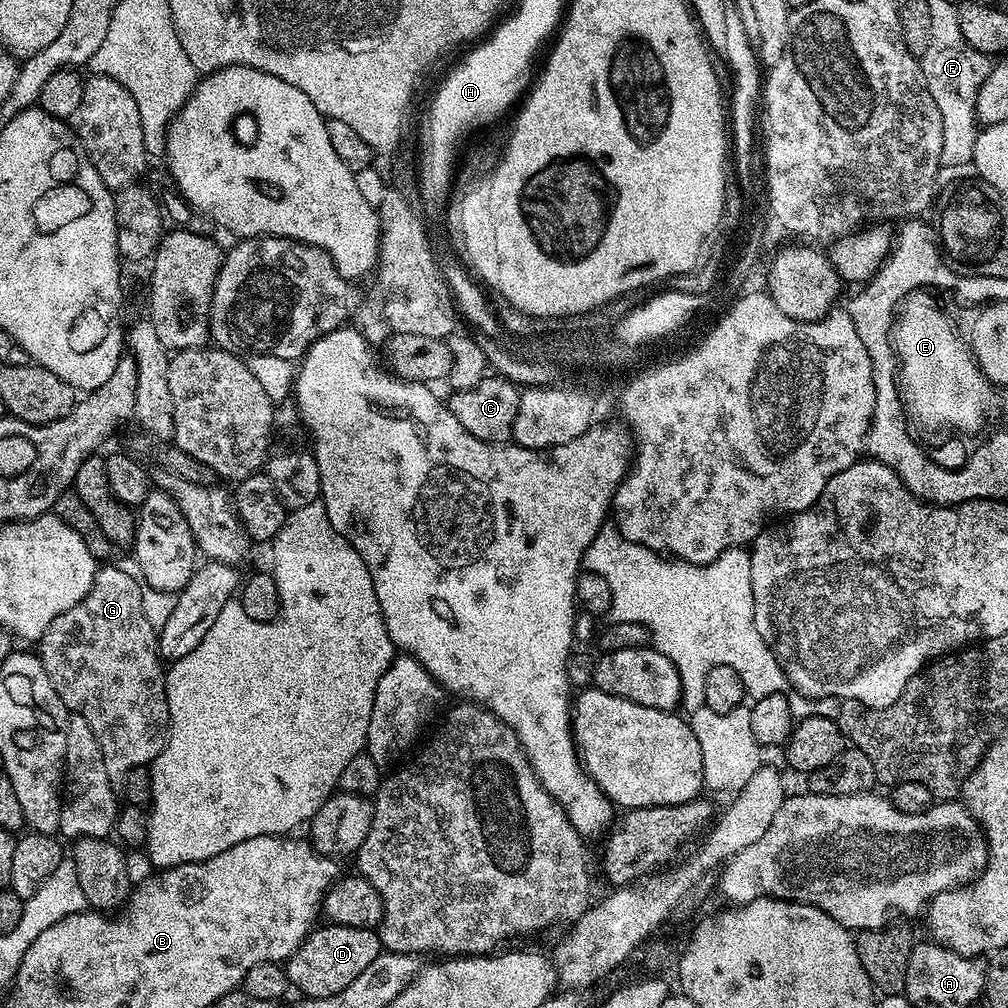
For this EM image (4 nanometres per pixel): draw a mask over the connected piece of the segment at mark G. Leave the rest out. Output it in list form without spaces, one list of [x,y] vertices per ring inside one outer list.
[[[101,567],[96,573],[90,590],[82,598],[82,602],[78,602],[78,606],[70,606],[70,610],[58,614],[58,618],[54,618],[54,622],[50,622],[50,626],[46,626],[46,634],[42,634],[38,641],[40,661],[54,686],[54,690],[58,694],[58,698],[62,698],[62,702],[67,706],[69,713],[84,718],[86,726],[90,726],[90,730],[94,730],[94,738],[98,738],[98,746],[102,750],[102,758],[106,762],[106,774],[110,774],[113,782],[123,781],[130,770],[151,765],[157,754],[164,748],[166,729],[168,727],[168,699],[164,689],[166,668],[160,658],[158,632],[146,620],[146,615],[142,612],[142,594],[140,592],[142,584],[133,573],[132,576],[128,572],[123,572],[120,568]]]

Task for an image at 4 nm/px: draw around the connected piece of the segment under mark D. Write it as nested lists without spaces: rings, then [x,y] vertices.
[[[329,923],[323,927],[309,932],[308,937],[286,961],[288,983],[295,991],[297,988],[299,995],[304,998],[326,998],[338,994],[338,990],[346,990],[346,986],[350,986],[350,982],[354,982],[354,978],[358,978],[358,974],[362,974],[362,970],[366,970],[366,966],[370,966],[370,962],[374,962],[374,958],[378,958],[382,951],[379,931]]]

